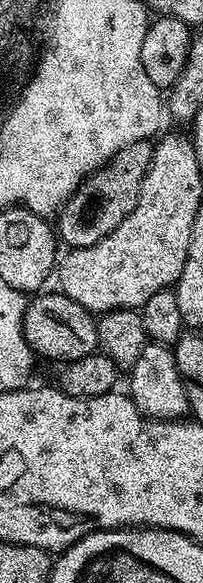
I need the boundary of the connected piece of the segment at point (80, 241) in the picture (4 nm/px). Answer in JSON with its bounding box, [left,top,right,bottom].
[58,139,153,248]

